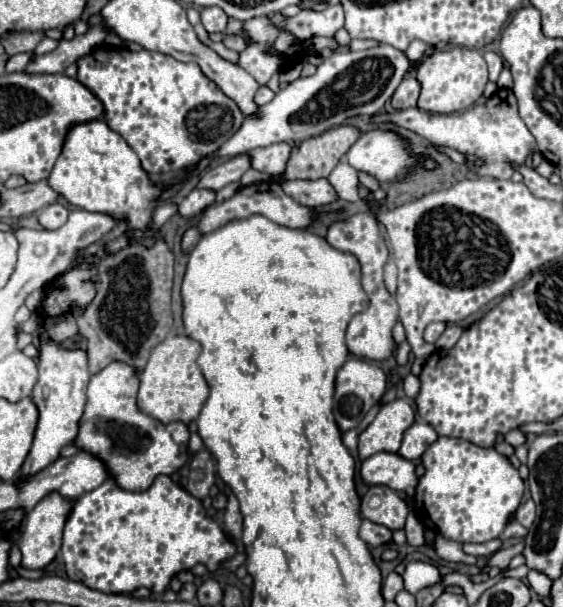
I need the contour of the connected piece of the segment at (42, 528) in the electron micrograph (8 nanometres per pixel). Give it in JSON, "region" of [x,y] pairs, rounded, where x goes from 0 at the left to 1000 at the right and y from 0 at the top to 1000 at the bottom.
{"region":[[[89,812],[57,842],[50,842],[32,898],[39,908],[43,937],[75,937],[103,914],[110,898],[110,871],[124,835],[128,829],[121,822],[103,812]]]}

